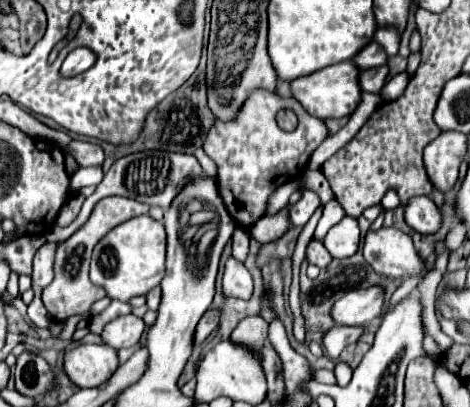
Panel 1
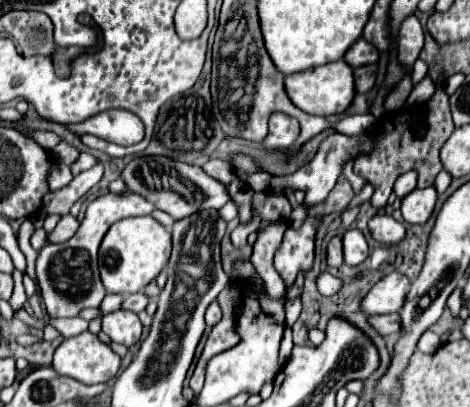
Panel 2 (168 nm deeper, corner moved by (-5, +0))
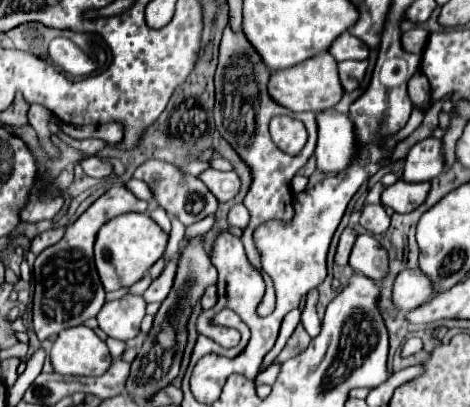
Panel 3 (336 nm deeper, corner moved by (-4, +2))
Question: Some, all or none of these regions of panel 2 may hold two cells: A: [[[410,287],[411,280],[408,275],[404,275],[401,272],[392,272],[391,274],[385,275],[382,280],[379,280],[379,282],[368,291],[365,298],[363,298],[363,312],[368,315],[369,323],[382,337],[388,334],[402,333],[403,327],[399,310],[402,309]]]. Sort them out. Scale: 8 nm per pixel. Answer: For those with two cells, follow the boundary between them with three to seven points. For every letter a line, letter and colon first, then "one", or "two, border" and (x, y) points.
A: two, border (398, 313), (374, 314), (369, 317)

